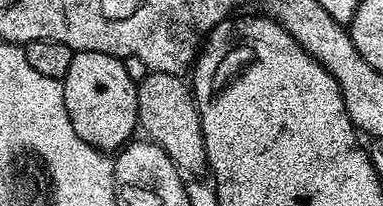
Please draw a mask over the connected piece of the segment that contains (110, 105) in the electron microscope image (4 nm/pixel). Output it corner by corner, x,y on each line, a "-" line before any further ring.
75,52
72,66
68,66
68,74
61,81
72,127
88,146
110,154
135,135
134,128
136,132
139,127
138,86
128,78
128,70
119,57
103,52

